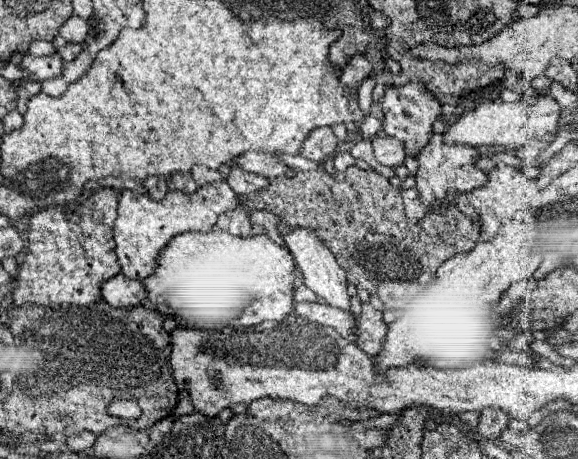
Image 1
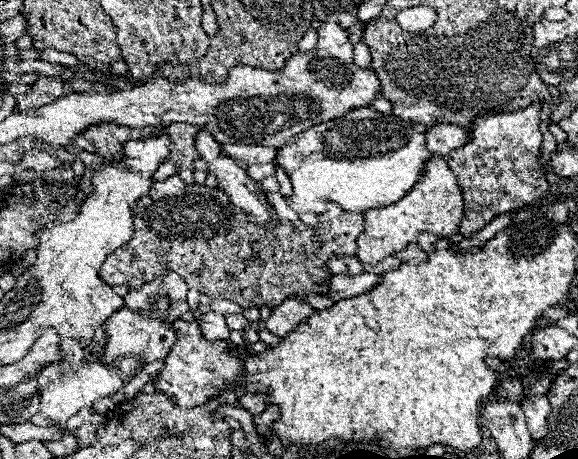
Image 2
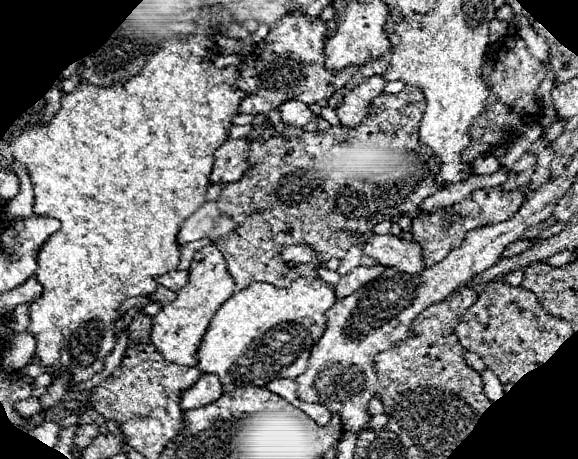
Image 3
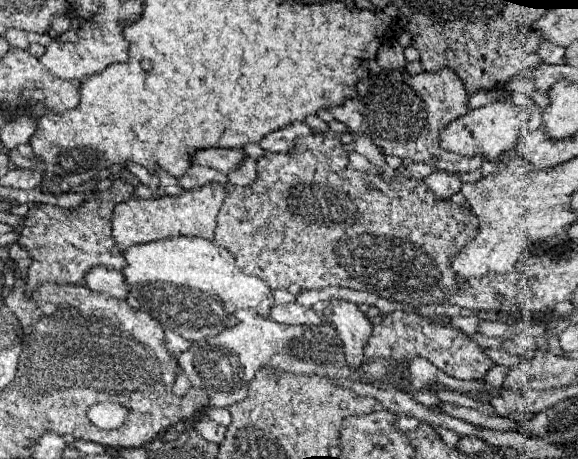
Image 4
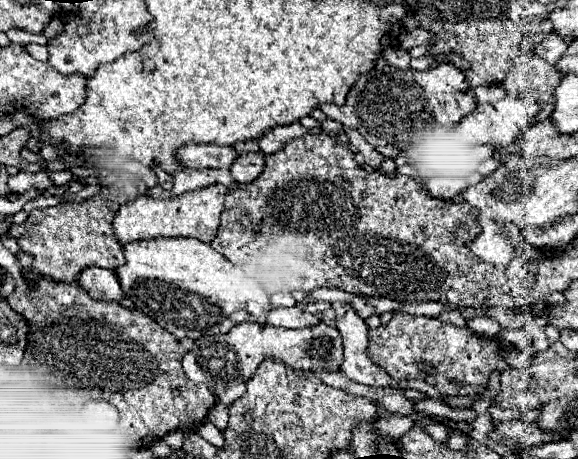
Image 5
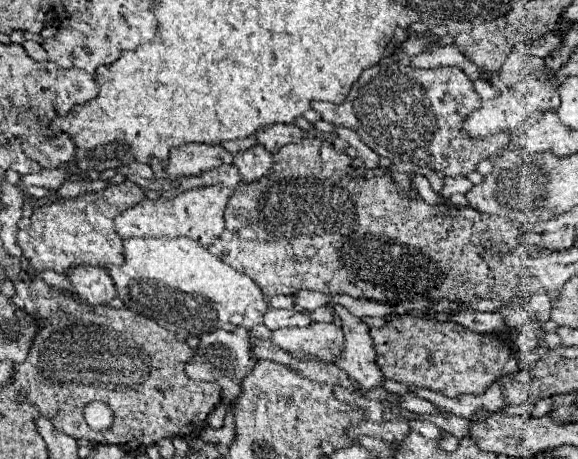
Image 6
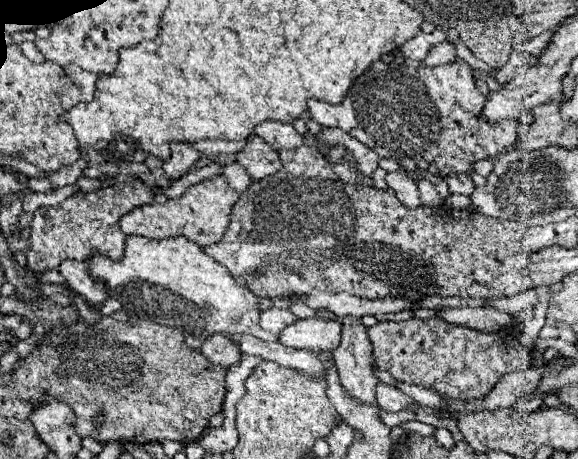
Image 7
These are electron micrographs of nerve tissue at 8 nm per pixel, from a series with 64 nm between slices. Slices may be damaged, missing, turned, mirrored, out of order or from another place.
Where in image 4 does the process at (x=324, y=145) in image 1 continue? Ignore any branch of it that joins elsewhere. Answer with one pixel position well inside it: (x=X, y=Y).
(x=281, y=142)

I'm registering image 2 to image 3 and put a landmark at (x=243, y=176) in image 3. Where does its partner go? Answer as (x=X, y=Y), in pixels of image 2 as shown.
(x=299, y=300)

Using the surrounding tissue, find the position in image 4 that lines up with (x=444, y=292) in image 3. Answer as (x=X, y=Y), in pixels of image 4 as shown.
(x=355, y=383)

